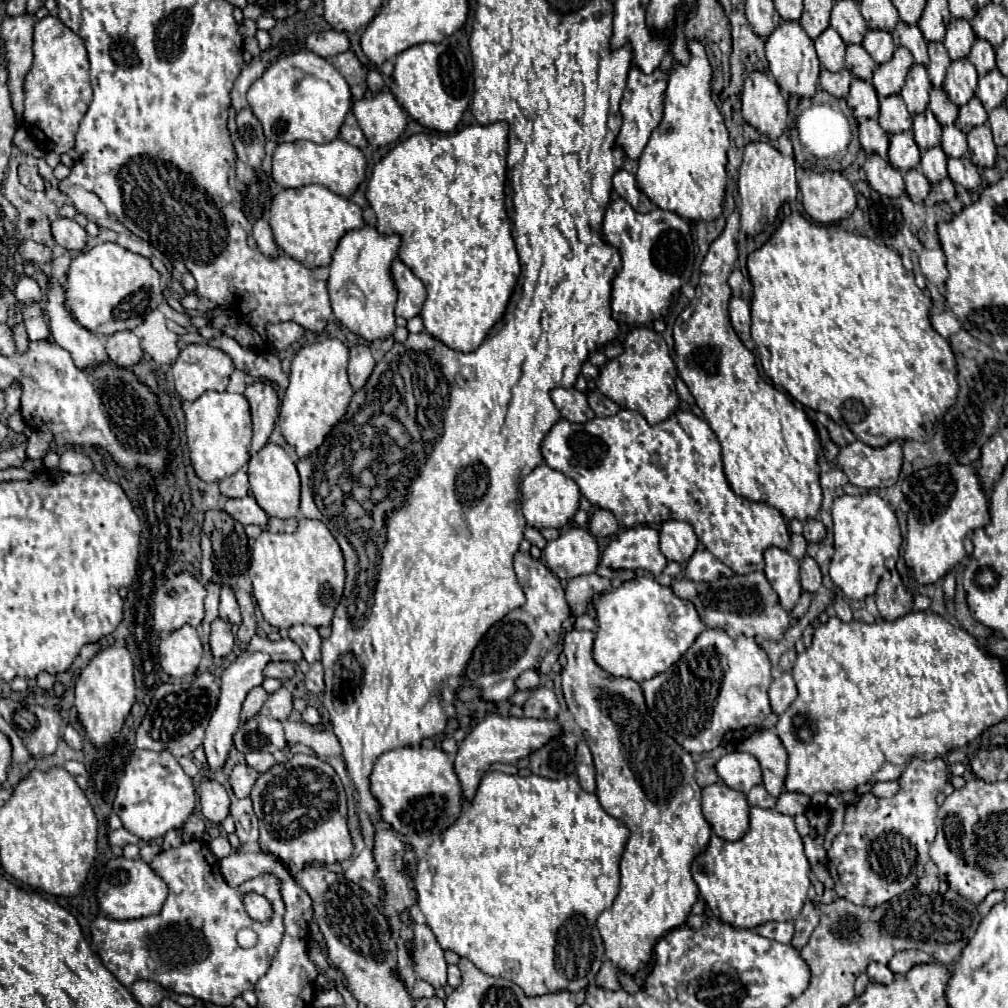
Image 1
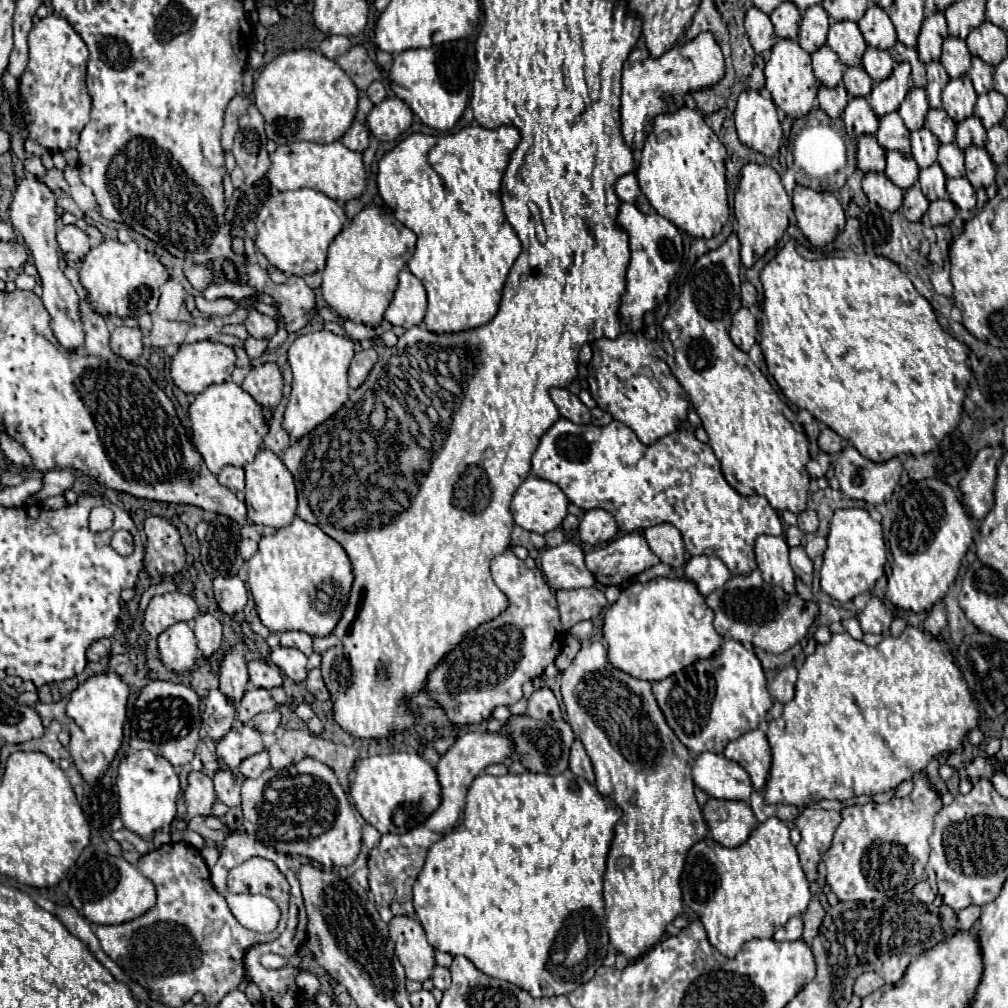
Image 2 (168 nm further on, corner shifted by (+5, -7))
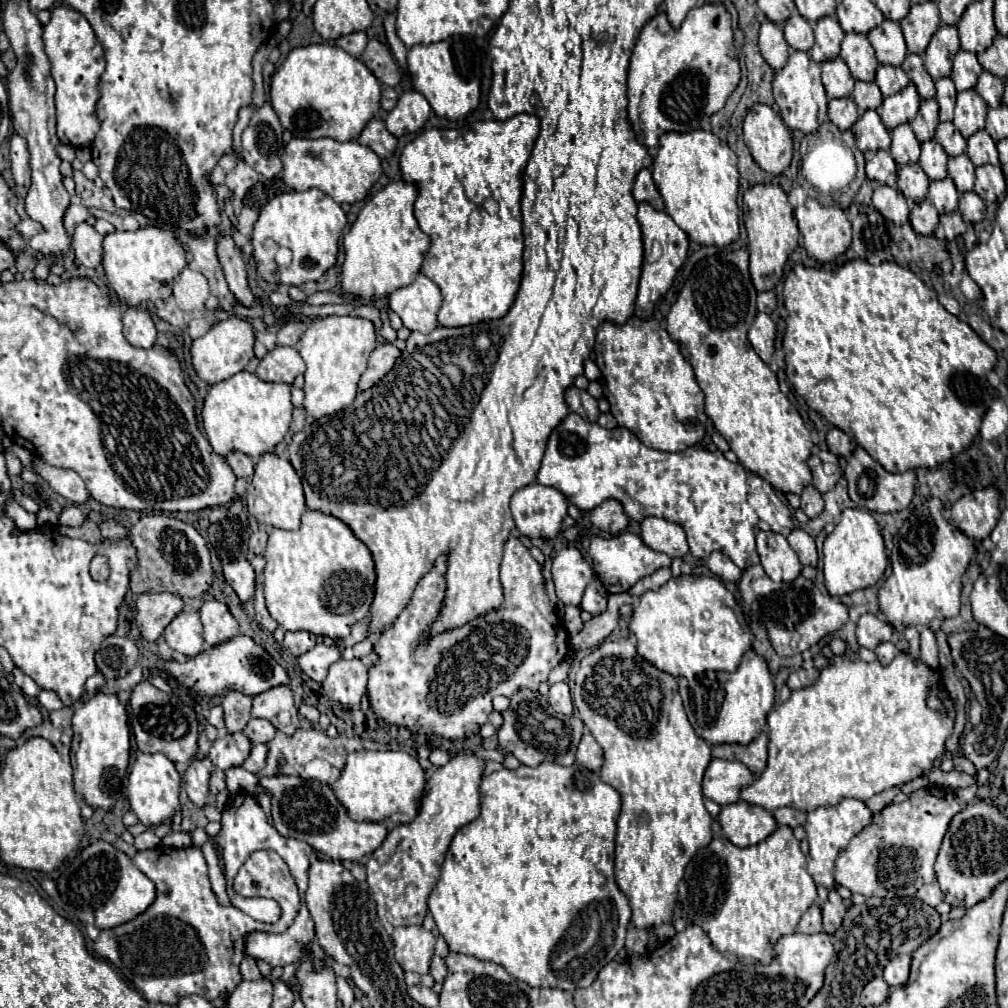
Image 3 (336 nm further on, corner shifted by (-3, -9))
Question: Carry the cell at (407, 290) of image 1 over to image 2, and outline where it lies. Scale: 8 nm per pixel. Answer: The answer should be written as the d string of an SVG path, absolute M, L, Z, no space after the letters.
M403 269L399 273L399 285L395 297L389 309L385 311L385 319L391 325L401 325L409 329L423 321L425 309L427 309L427 295L423 283L409 269Z

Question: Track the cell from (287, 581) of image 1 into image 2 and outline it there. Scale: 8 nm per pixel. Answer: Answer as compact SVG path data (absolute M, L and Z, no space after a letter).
M301 517L259 541L259 551L247 561L247 573L261 623L273 633L305 631L311 637L325 637L335 629L353 583L351 563L343 547Z

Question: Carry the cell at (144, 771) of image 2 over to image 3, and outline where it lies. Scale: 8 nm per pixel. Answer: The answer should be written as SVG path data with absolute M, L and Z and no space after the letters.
M137 753L135 765L131 767L131 773L128 775L126 791L131 809L145 827L155 827L165 819L173 817L173 813L179 809L179 787L181 777L173 761L169 761L163 753Z

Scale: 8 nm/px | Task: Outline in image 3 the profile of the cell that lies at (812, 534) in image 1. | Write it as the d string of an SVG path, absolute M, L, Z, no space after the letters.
M807 485L803 489L803 493L801 493L801 509L807 513L807 517L817 517L823 511L821 493L813 485Z

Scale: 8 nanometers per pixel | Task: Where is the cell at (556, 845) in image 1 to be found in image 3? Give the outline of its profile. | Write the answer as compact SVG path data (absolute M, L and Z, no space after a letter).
M545 761L537 767L519 765L517 769L499 769L483 777L481 779L481 813L477 819L463 825L455 833L449 845L449 851L445 855L443 867L441 867L441 879L429 895L429 913L433 915L437 929L445 937L449 949L455 953L463 953L463 955L471 955L477 959L503 965L509 975L529 983L531 987L557 987L557 989L567 989L567 991L589 987L595 981L599 969L605 967L609 961L613 961L613 957L623 949L625 933L631 921L629 899L617 887L615 871L613 871L615 825L617 825L619 811L621 811L619 793L611 785L603 783L597 773L577 763L571 767L563 767L563 765L553 765Z

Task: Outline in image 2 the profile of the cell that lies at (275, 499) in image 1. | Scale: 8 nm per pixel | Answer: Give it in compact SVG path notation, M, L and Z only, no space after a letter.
M261 449L255 457L255 461L247 463L245 467L245 503L247 503L247 517L251 523L269 525L275 529L287 527L297 509L297 493L295 493L295 481L289 469L283 465L283 461L269 449Z

